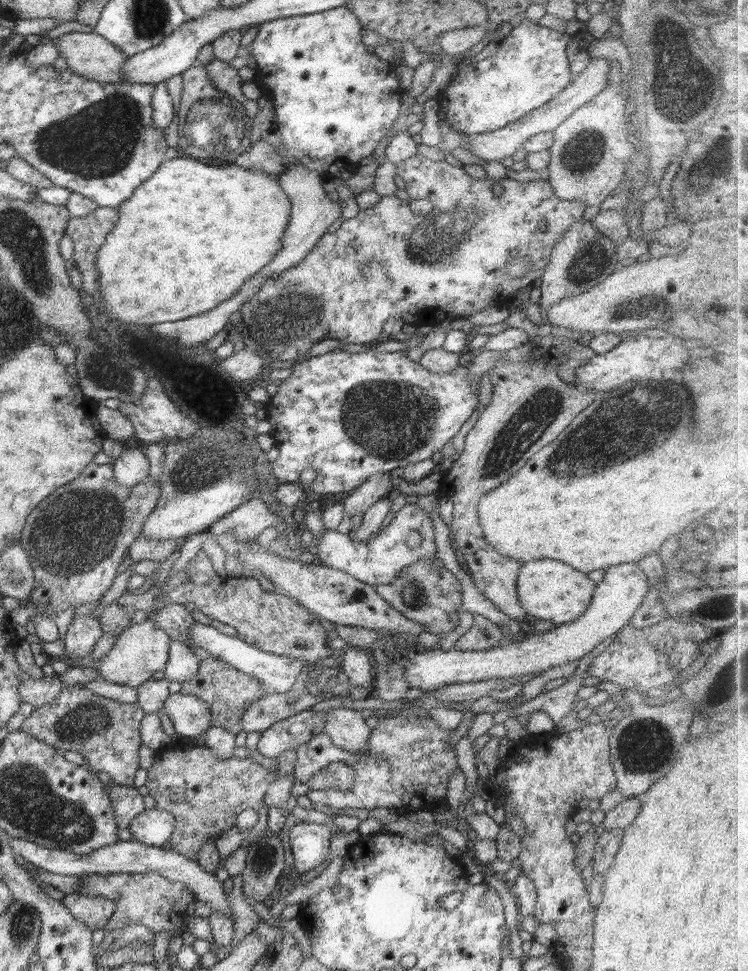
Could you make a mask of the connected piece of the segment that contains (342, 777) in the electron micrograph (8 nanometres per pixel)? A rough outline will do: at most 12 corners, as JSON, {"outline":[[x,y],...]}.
{"outline":[[330,762],[307,781],[310,790],[351,790],[354,769]]}

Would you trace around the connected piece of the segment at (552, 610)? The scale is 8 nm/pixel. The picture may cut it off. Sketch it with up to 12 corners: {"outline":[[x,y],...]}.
{"outline":[[558,560],[520,567],[526,614],[557,626],[586,612],[597,584]]}

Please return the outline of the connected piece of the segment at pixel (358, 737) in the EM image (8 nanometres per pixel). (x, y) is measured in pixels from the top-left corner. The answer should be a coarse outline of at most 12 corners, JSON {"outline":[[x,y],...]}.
{"outline":[[361,710],[326,712],[324,733],[348,752],[367,748]]}

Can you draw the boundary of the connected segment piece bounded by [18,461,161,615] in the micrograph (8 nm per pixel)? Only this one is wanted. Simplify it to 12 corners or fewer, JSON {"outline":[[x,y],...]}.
{"outline":[[92,461],[27,516],[28,600],[104,597],[158,504]]}

